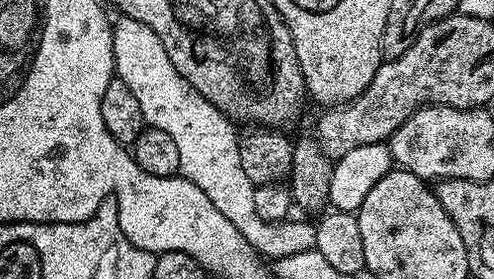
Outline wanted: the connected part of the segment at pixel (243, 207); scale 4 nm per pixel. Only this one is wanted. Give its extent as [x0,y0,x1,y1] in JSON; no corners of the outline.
[112,16,316,262]

